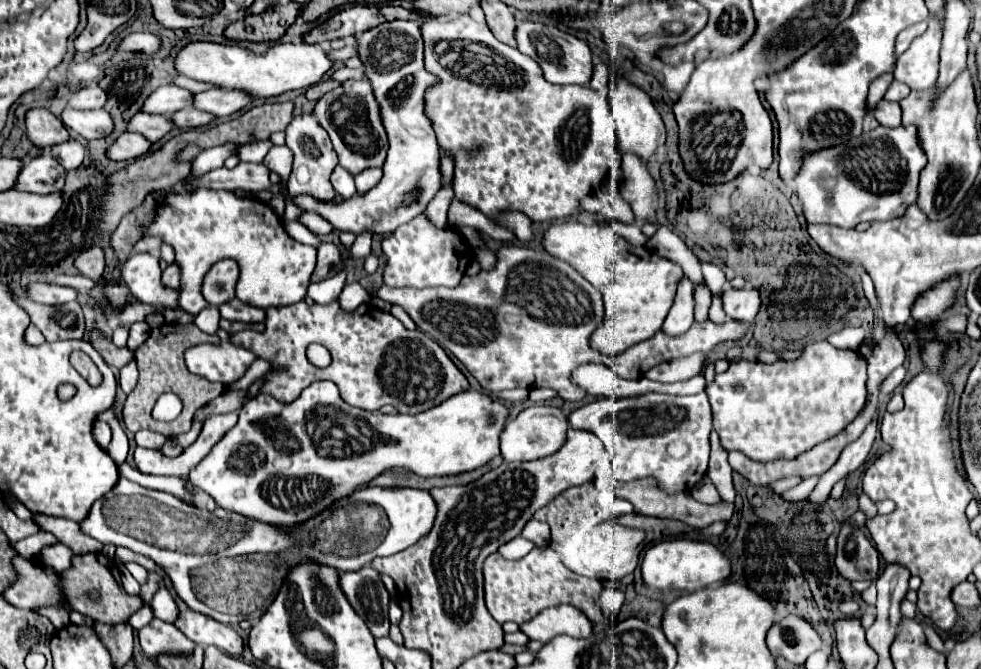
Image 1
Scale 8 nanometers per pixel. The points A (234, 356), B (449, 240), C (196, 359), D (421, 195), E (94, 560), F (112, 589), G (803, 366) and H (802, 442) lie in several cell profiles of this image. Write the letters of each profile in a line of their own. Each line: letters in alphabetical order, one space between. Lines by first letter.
A C
B
D
E F
G H

